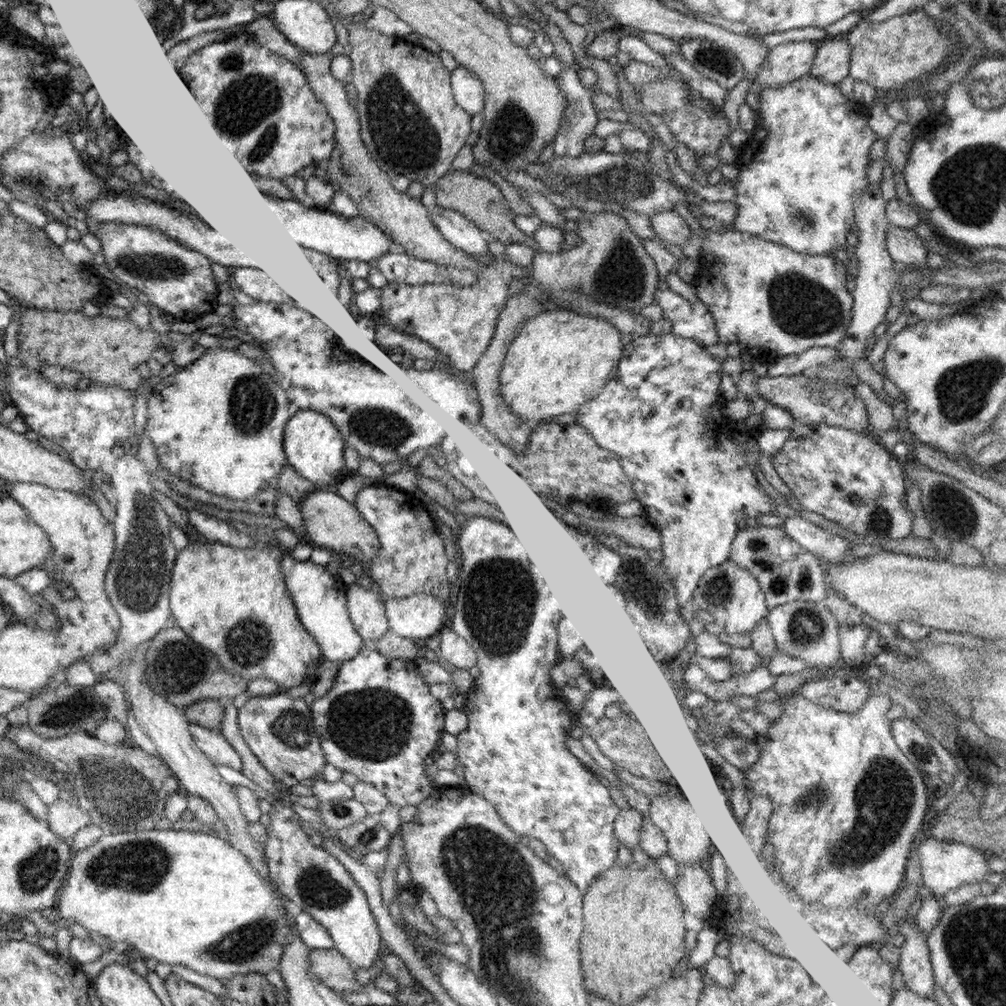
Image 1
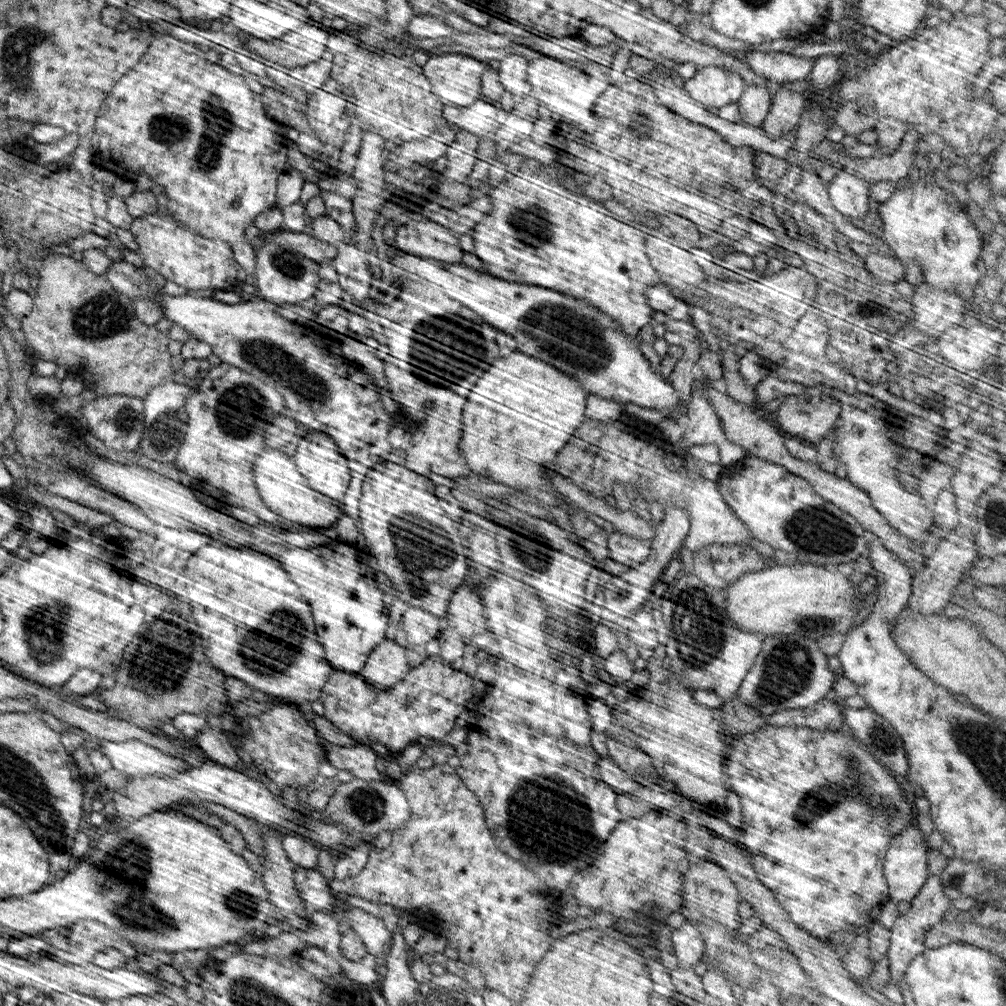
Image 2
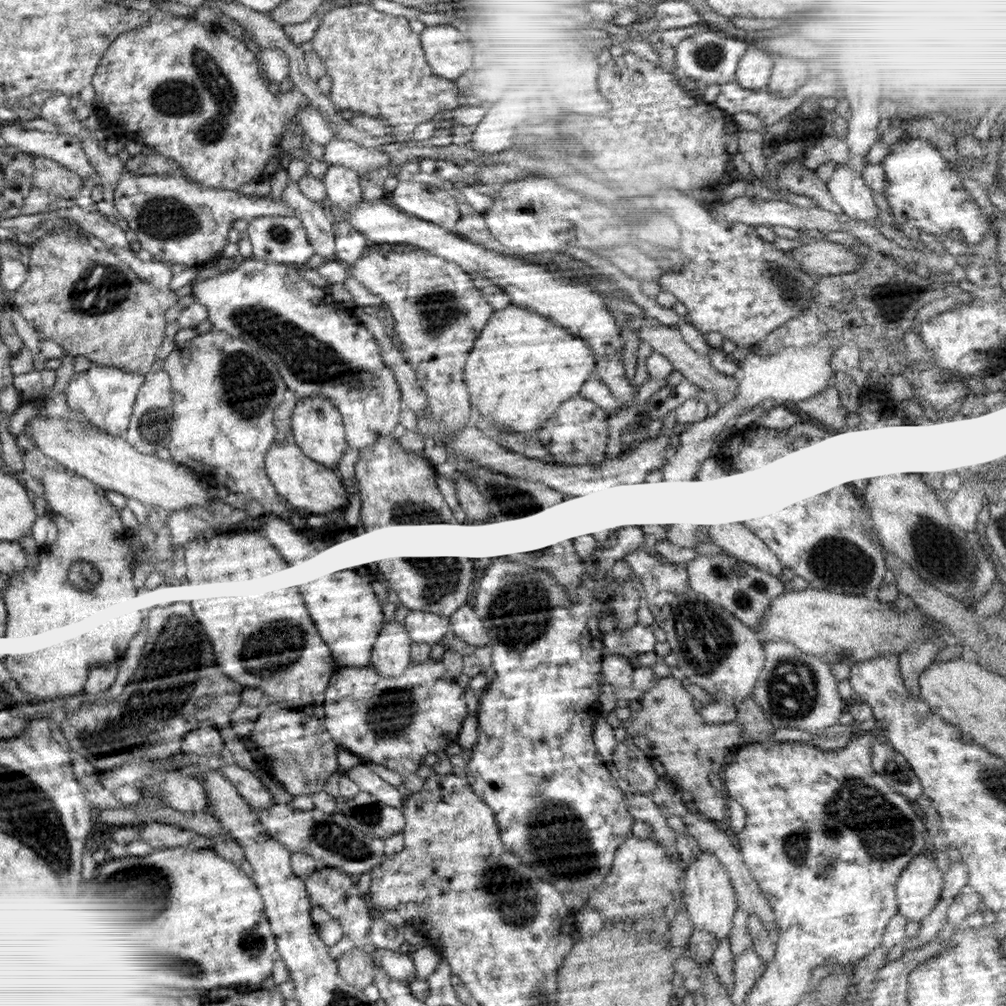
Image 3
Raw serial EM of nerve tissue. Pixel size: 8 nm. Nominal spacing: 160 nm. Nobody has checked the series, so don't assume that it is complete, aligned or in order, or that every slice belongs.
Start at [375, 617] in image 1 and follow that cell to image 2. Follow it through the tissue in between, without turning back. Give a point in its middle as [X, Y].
[386, 667]

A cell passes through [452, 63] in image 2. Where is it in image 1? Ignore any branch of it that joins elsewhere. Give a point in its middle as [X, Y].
[469, 91]

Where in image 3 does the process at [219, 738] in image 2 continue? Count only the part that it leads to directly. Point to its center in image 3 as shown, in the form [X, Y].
[258, 795]

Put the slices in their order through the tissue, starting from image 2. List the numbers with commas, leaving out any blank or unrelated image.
2, 3, 1

